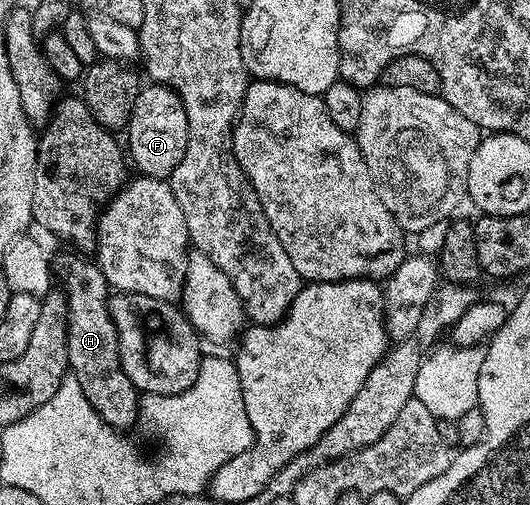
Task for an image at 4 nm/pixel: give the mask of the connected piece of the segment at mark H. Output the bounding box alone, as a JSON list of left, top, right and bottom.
[52,253,140,432]

